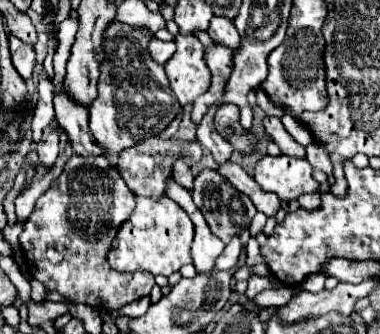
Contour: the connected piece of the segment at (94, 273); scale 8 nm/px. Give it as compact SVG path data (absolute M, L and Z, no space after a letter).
M72 155L62 175L36 201L20 233L24 257L32 267L30 275L48 291L56 291L72 303L84 303L104 311L118 311L124 305L148 297L154 287L150 273L120 273L108 265L110 245L134 207L134 193L104 155L90 159Z

